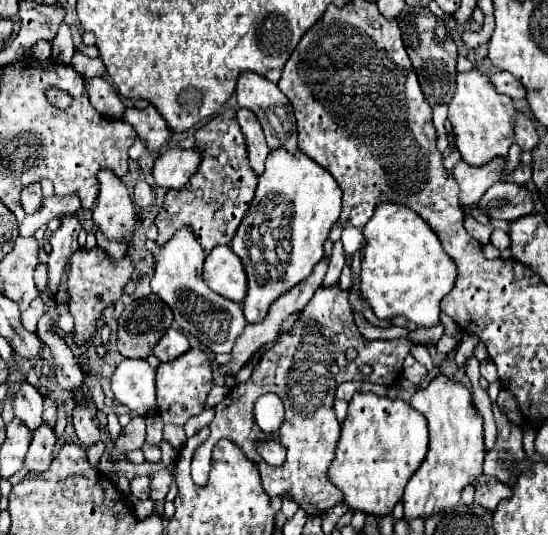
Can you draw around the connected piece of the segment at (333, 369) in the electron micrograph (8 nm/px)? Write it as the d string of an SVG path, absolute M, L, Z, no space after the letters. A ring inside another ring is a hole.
M339 284L321 286L317 294L309 300L309 304L303 308L299 320L291 326L291 330L281 332L275 346L263 352L259 364L253 370L253 376L247 382L233 386L225 400L215 406L217 414L209 424L211 434L207 442L203 442L193 454L191 462L193 482L197 482L197 486L207 484L211 450L217 444L217 440L229 438L247 454L249 460L259 464L263 488L269 496L281 496L289 492L293 500L309 516L323 514L337 502L343 502L341 490L337 490L337 486L333 486L333 482L329 482L327 478L327 468L335 458L335 444L339 440L341 430L339 420L335 418L333 412L335 390L345 380L363 380L363 374L359 372L361 364L369 364L373 368L373 372L369 374L369 382L393 386L399 374L403 372L403 360L409 352L411 342L407 338L397 340L363 338L353 320L349 290L343 290ZM347 348L357 350L357 358L353 362L345 358ZM265 392L275 392L283 400L287 410L283 426L269 436L265 436L253 420L253 404ZM261 440L279 442L287 450L287 460L281 466L267 464L259 456L259 448L255 446Z

